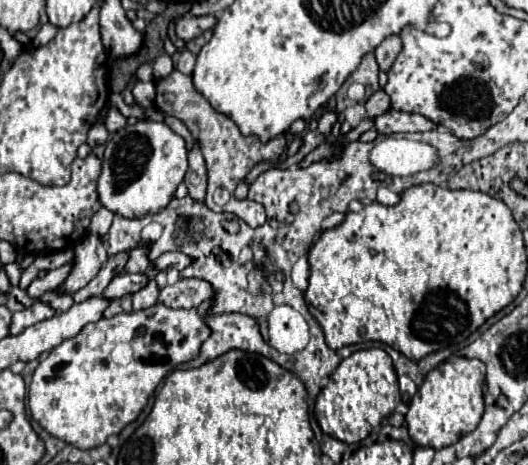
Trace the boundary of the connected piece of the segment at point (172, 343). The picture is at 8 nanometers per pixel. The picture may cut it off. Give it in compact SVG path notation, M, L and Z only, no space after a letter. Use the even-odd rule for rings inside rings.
M157 303L149 309L133 311L133 313L119 313L111 319L99 319L97 323L89 323L71 339L65 339L61 345L57 345L45 361L39 363L39 367L33 373L33 381L29 385L29 409L35 421L51 433L53 437L81 447L99 447L107 441L109 435L117 435L123 427L133 423L141 411L145 409L151 393L157 389L157 385L169 375L177 365L187 363L199 355L201 343L211 335L211 329L203 321L201 315L197 315L197 309L171 309L163 303ZM119 343L127 343L133 349L129 363L115 363L111 359L113 347Z

